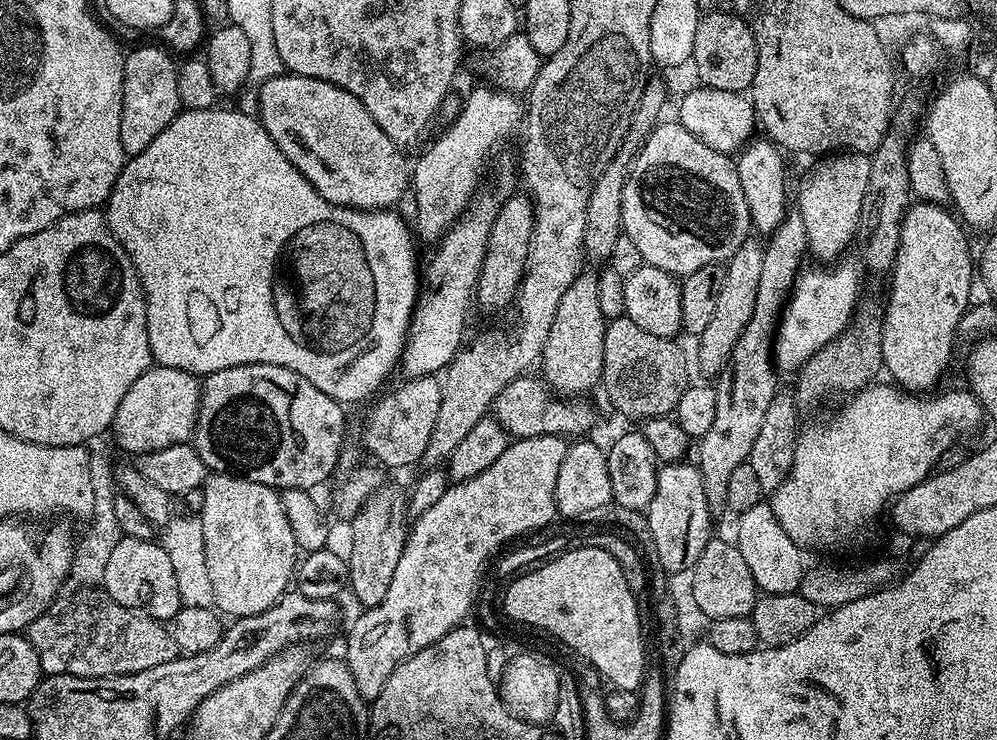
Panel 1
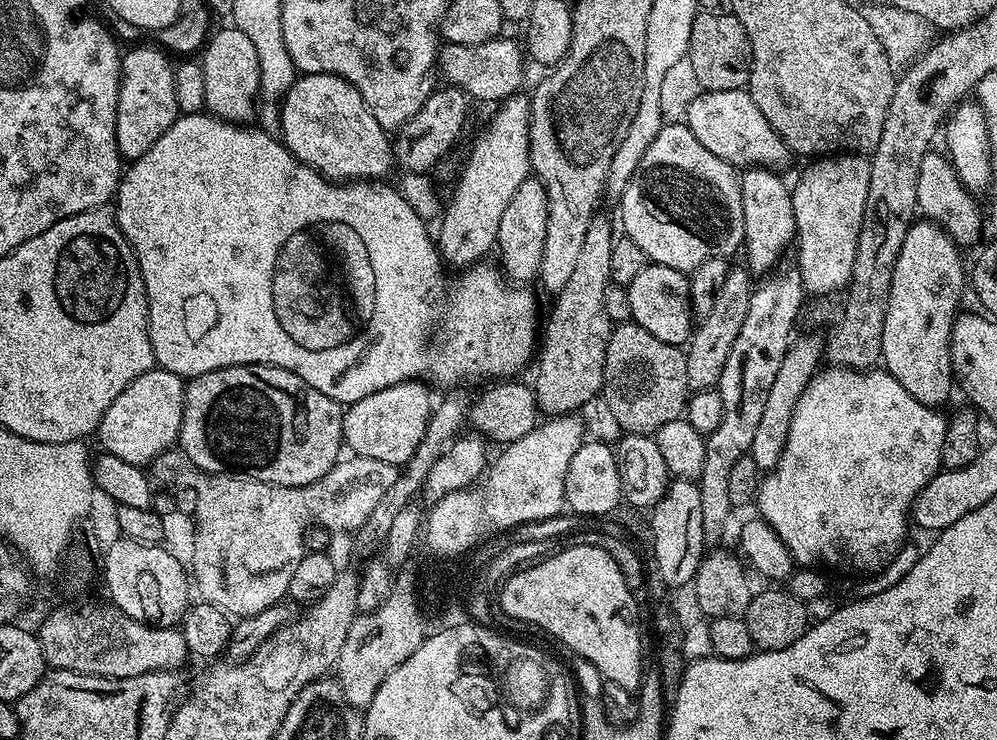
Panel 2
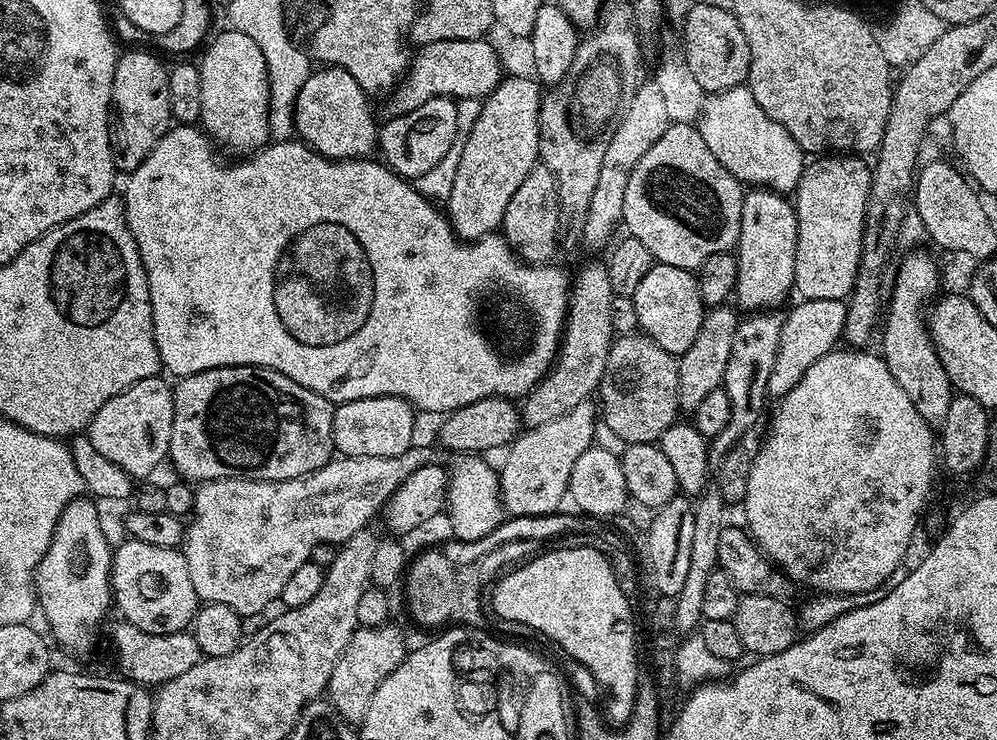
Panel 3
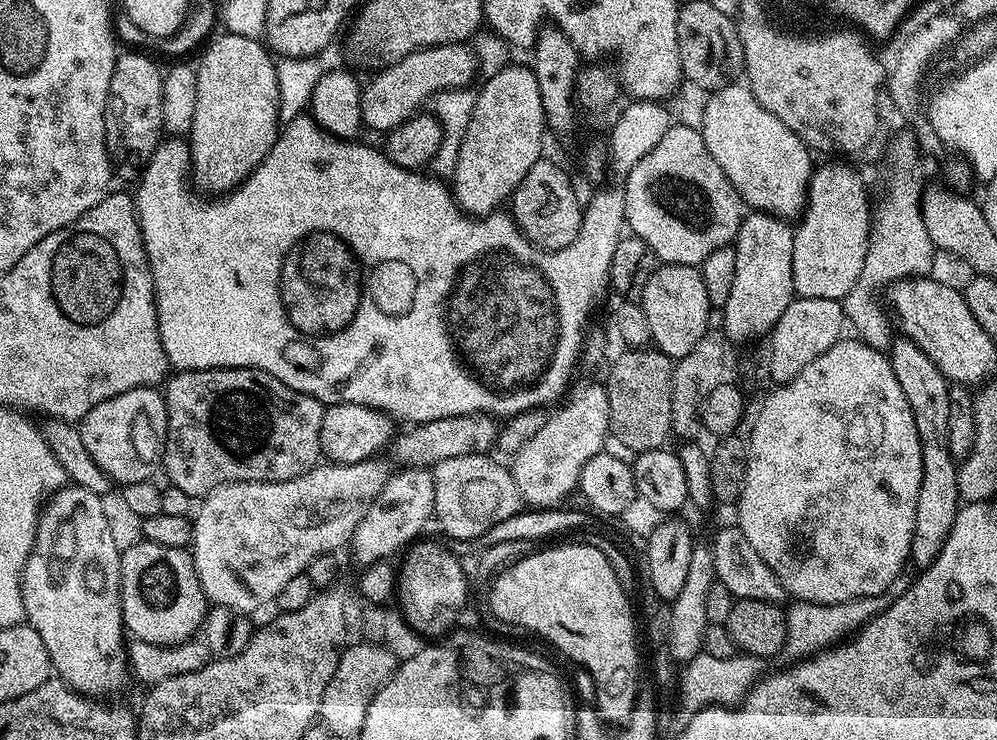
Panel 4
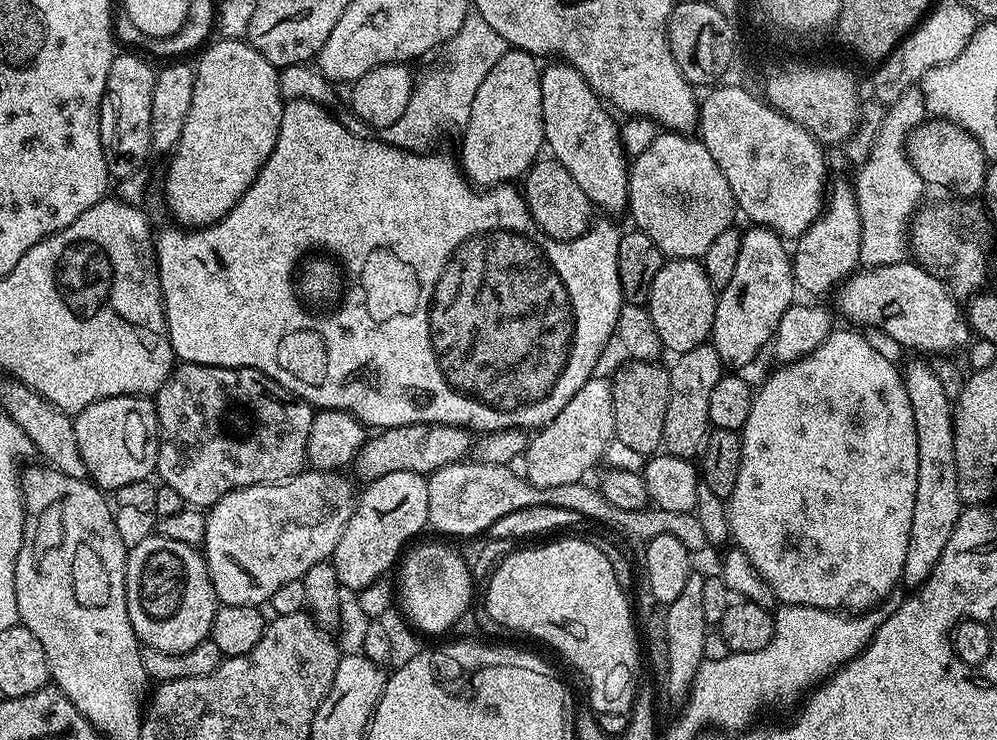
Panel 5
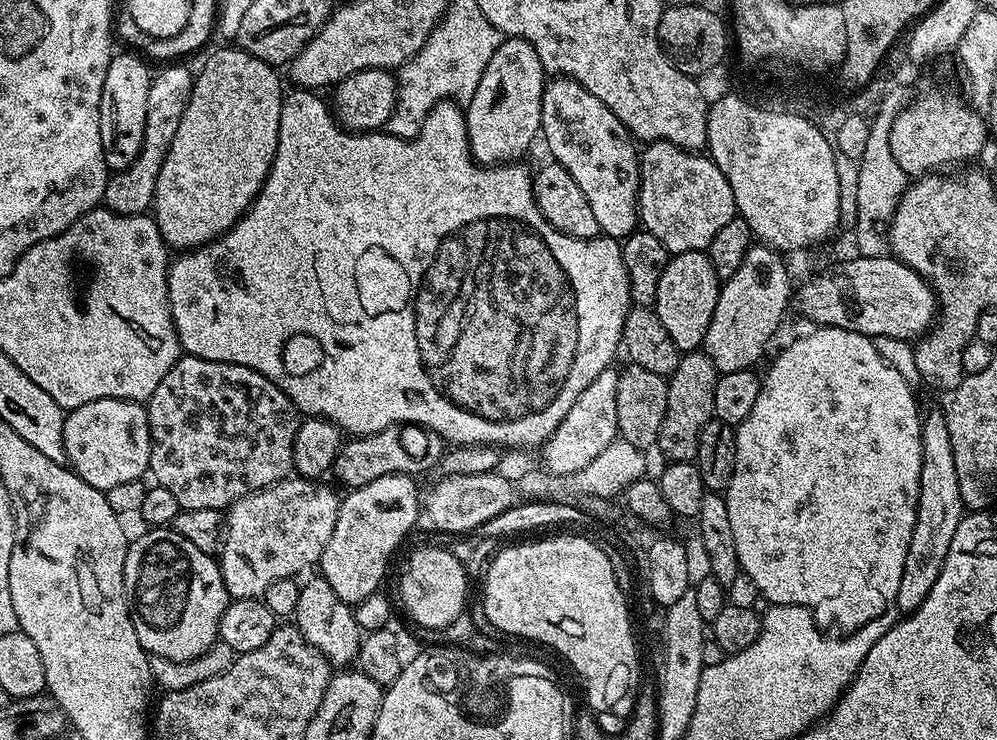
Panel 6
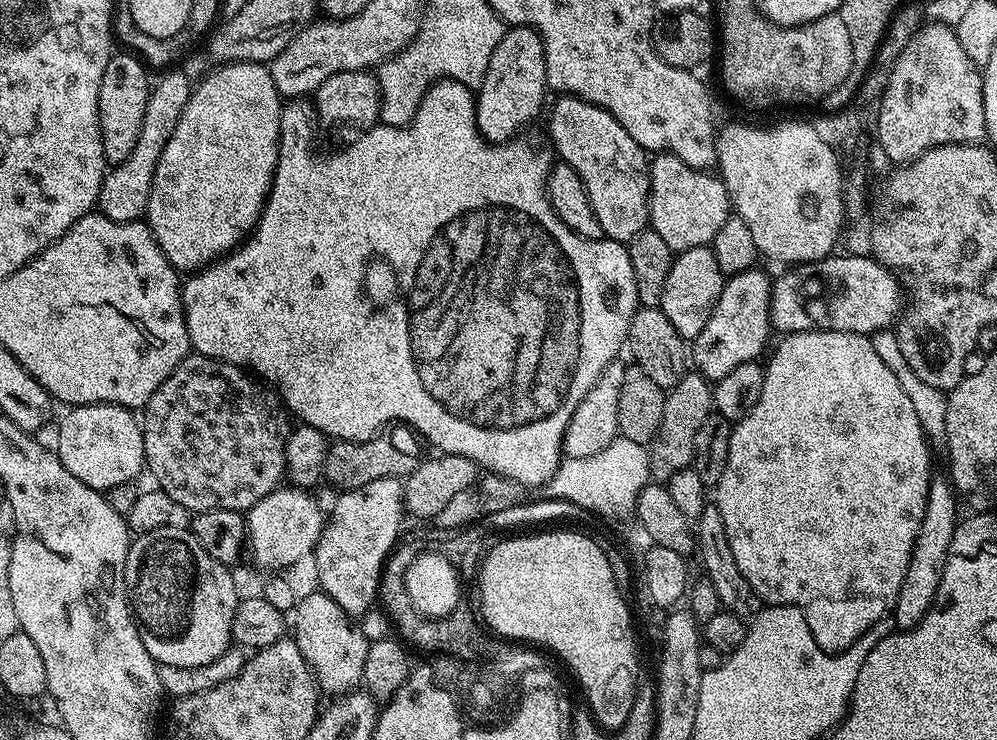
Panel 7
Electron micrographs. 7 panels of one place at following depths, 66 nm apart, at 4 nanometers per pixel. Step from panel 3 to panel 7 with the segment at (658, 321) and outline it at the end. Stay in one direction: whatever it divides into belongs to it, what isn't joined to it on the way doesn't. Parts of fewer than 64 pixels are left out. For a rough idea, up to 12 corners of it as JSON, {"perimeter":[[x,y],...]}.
{"perimeter":[[711,246],[675,253],[659,307],[691,342],[725,279]]}

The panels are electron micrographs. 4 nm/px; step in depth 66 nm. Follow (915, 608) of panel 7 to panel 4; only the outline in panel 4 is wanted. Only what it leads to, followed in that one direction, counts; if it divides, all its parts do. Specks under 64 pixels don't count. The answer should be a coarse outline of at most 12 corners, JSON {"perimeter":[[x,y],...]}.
{"perimeter":[[913,340],[890,359],[924,451],[911,563],[938,558],[962,507],[953,389]]}

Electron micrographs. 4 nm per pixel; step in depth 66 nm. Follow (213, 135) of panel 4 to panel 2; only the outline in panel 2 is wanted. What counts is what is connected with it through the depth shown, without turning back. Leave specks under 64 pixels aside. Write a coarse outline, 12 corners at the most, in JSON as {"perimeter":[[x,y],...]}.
{"perimeter":[[242,30],[202,49],[204,106],[247,125],[260,94],[258,54]]}

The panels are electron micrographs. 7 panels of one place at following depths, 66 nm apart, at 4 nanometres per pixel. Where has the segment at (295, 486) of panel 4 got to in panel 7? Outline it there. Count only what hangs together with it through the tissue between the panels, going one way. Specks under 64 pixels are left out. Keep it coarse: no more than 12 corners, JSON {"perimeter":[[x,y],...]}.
{"perimeter":[[275,488],[246,513],[246,552],[288,570],[326,523],[311,491]]}

